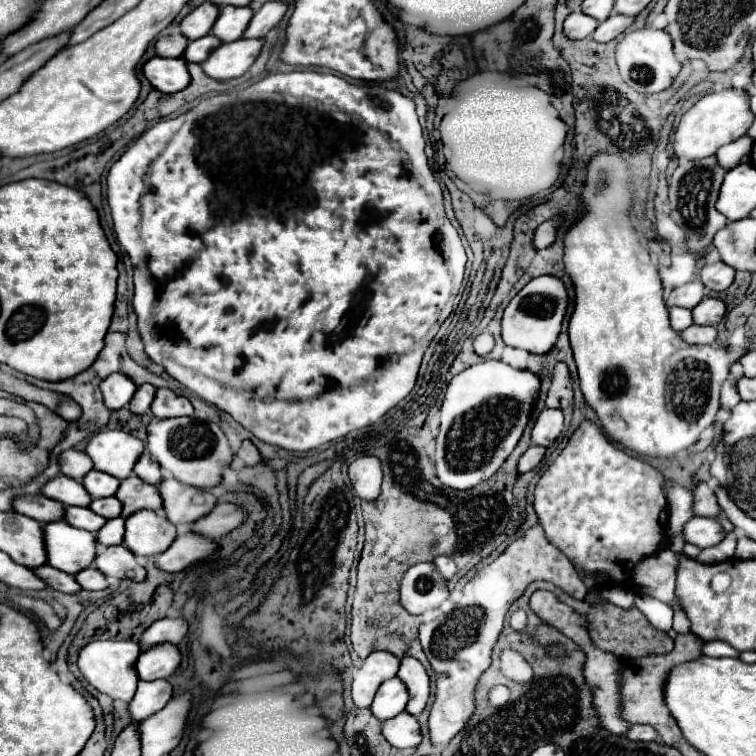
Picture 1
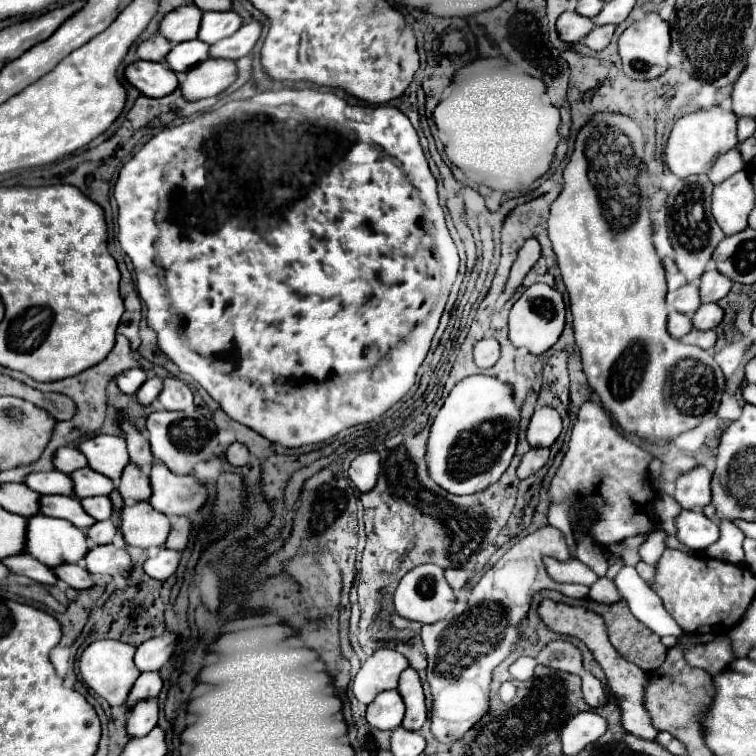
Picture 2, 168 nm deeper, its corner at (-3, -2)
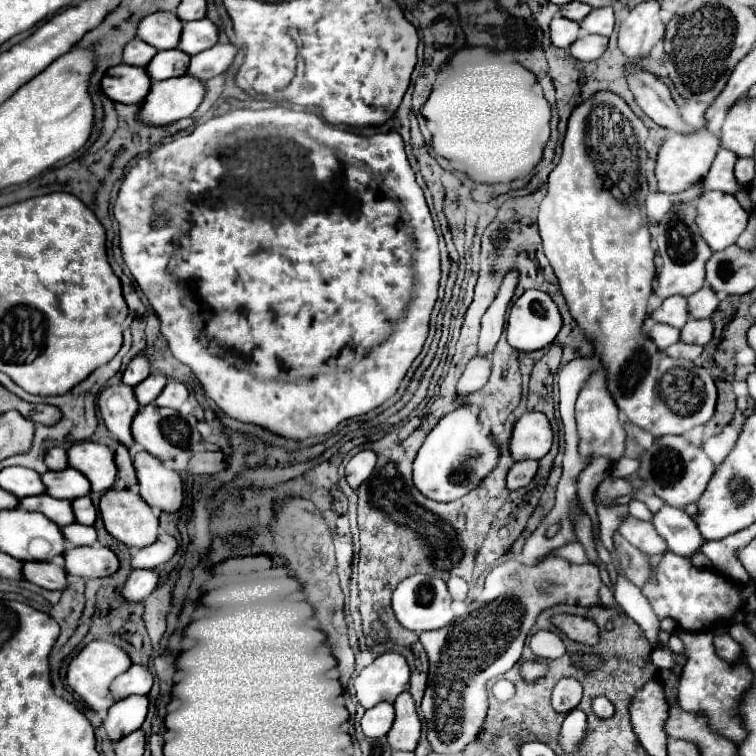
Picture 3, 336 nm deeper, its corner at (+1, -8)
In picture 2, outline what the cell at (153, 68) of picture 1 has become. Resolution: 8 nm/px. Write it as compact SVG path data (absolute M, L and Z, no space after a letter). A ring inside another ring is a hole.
M133 62L125 68L125 80L135 86L143 96L149 98L163 98L177 88L177 76L165 68L163 64L155 62Z

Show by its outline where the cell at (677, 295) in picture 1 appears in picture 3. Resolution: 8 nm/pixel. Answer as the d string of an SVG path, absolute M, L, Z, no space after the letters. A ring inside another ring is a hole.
M669 296L665 302L651 314L655 322L663 322L675 328L683 328L683 324L689 320L689 310L687 310L687 298L683 296Z

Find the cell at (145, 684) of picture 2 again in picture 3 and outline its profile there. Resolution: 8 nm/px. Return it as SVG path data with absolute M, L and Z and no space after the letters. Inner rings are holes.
M127 696L125 700L115 702L109 708L109 716L105 720L105 732L115 742L125 734L141 728L149 710L147 696Z

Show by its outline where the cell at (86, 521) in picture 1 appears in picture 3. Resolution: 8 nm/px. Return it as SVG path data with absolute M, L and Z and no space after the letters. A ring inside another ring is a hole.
M39 494L39 496L23 498L21 506L25 510L29 510L29 512L41 512L41 514L45 514L49 520L53 520L61 528L75 522L71 502L69 500L57 500L57 498L49 496L49 494L43 494L43 496Z

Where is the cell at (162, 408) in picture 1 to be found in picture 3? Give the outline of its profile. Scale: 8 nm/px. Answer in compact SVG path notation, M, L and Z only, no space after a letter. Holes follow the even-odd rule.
M169 380L167 386L163 388L163 392L157 396L155 404L159 408L173 408L173 410L179 410L181 404L187 400L189 392L185 388L185 384L177 382L177 380Z

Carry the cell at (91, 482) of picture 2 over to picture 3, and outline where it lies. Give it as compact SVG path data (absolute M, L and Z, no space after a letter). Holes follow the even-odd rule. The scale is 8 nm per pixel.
M67 468L61 472L45 472L41 476L43 484L47 486L47 494L53 498L65 498L65 500L75 500L77 496L91 494L91 484L81 476L81 472Z

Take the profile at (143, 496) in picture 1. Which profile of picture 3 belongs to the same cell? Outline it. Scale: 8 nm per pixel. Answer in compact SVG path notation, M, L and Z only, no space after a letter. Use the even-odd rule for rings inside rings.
M119 446L115 450L115 464L117 464L117 470L119 470L119 478L121 482L125 484L127 490L135 488L137 486L137 478L135 478L135 468L133 468L133 460L131 460L131 454L125 446Z

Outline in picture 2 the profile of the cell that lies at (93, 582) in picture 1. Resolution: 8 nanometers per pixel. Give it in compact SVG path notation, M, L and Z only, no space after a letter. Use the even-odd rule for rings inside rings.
M61 564L53 568L53 574L71 588L89 588L95 582L83 564Z

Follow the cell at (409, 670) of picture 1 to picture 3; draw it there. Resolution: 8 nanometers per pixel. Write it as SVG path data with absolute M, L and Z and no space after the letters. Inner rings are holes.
M401 692L395 700L395 722L387 734L393 750L415 750L421 734L421 720L409 692Z

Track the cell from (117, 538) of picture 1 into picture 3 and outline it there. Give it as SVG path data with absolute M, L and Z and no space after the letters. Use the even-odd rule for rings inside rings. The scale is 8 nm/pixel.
M71 524L61 528L63 536L69 546L93 546L97 544L97 532L93 526L83 526L83 524Z

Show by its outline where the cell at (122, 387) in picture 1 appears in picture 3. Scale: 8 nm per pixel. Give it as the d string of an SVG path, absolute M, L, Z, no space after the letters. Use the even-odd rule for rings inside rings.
M139 354L139 356L133 358L133 360L129 362L129 366L125 368L125 372L123 372L123 384L135 388L139 382L143 382L143 380L151 374L149 368L151 368L151 366L149 366L147 358L145 358L143 354Z

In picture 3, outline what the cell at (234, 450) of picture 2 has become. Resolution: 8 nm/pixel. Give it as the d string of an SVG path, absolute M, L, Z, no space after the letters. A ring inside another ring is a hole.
M199 452L189 460L189 470L193 474L217 474L227 470L225 454L223 452Z

